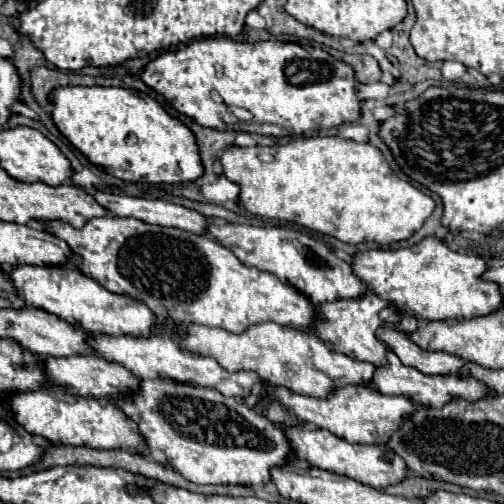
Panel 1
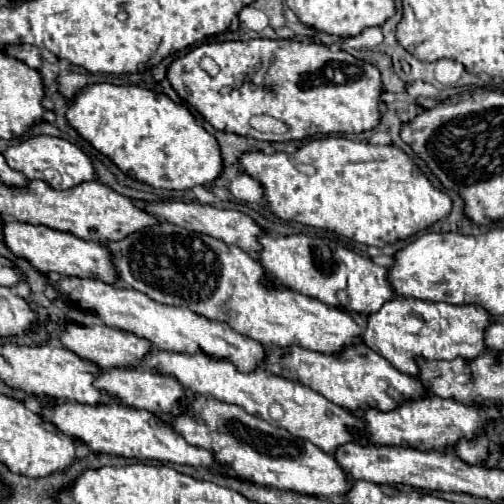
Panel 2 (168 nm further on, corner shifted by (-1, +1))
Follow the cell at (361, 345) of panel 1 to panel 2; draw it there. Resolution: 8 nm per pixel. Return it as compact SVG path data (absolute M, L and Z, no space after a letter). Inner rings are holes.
M393 297L383 307L367 315L367 327L361 333L361 341L385 357L397 371L405 375L417 375L413 357L427 361L453 361L455 357L473 359L485 351L483 333L491 317L477 305L451 305L451 303L427 303L411 297Z

